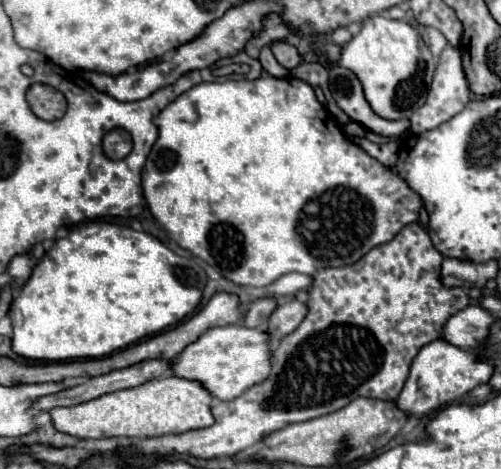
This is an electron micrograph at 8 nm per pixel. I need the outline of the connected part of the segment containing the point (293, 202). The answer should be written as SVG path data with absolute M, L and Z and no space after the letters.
M260 77L256 81L200 83L190 91L178 95L166 109L162 109L160 115L154 119L154 125L158 125L158 139L142 172L142 191L150 213L170 233L172 241L176 241L180 247L188 249L192 255L200 257L208 265L216 265L216 269L236 285L266 287L286 273L314 275L318 267L324 265L354 265L354 261L360 261L376 245L392 241L404 225L418 221L418 213L422 207L420 195L414 193L392 169L368 157L344 133L340 133L342 129L338 129L334 117L318 103L312 87L300 79L290 81L276 77Z

